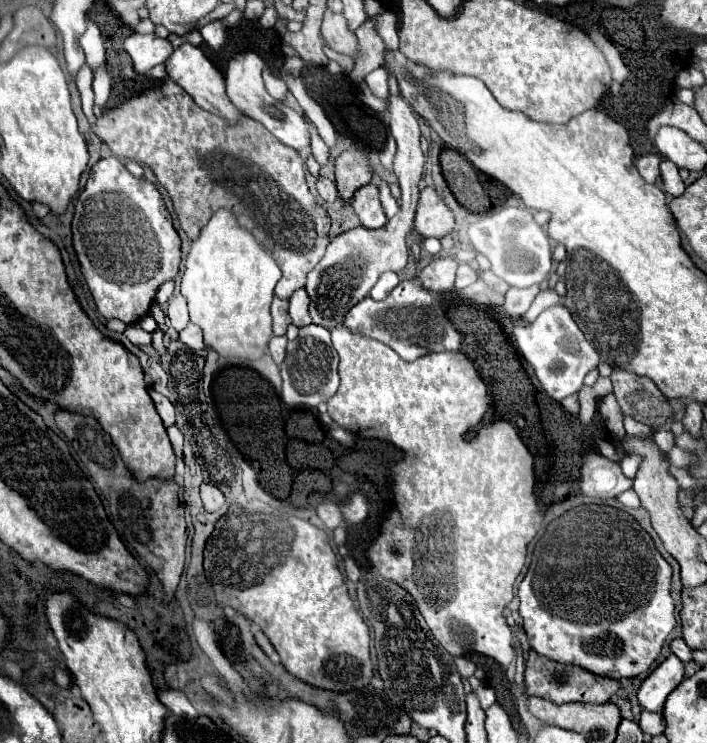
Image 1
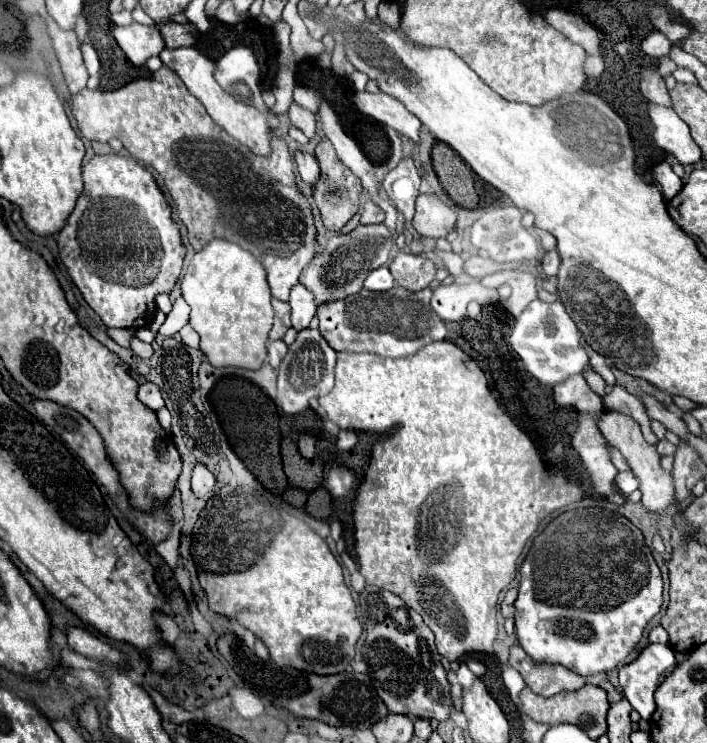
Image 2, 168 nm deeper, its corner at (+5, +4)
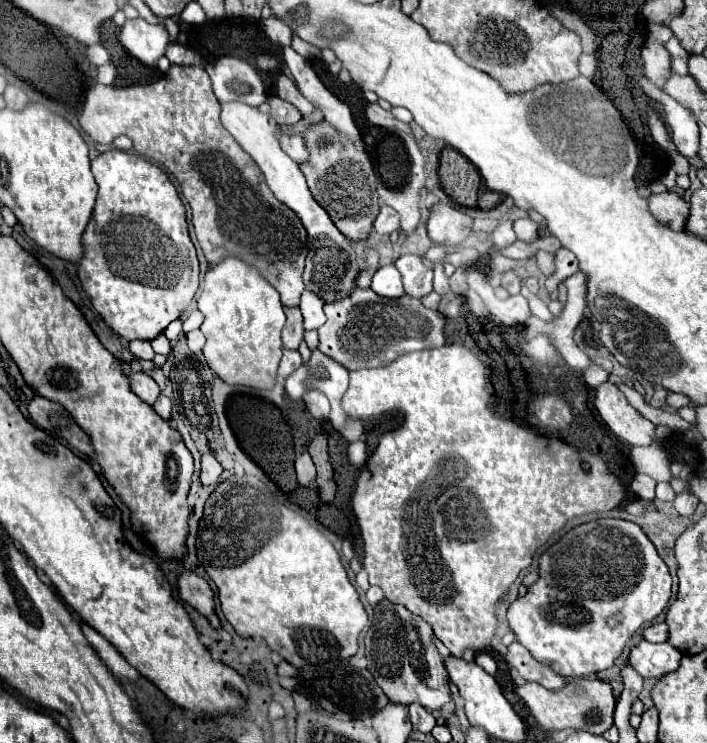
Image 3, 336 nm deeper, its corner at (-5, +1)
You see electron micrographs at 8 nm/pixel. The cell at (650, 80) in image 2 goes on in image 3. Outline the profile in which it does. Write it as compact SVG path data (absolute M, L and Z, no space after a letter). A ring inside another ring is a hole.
M653 41L653 43L645 43L643 45L643 61L645 61L645 75L659 87L665 85L667 75L669 75L669 67L671 67L671 59L669 59L669 51L665 49L663 43Z

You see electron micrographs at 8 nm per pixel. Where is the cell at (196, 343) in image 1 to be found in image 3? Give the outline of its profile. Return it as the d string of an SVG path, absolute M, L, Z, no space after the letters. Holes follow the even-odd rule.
M195 329L195 331L189 331L185 337L187 337L187 345L189 345L189 349L191 349L193 353L201 353L201 349L203 349L203 345L205 345L205 337L203 337L203 333L201 333L199 329Z

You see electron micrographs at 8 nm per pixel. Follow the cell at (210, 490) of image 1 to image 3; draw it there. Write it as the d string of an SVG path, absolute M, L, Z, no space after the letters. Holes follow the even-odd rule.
M211 453L201 455L201 483L203 485L215 485L223 467L217 463L217 459Z

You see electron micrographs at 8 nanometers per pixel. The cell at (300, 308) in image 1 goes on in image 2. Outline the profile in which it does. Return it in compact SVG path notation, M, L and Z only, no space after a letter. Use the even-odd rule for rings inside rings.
M297 284L291 288L291 298L289 298L289 304L291 304L291 324L295 330L303 330L311 324L313 316L315 316L315 302L313 302L313 294Z

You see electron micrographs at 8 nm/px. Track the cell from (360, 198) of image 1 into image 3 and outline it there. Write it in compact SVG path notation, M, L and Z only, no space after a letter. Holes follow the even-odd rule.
M383 205L381 213L375 219L375 231L377 233L393 233L397 229L399 229L399 213L393 207Z

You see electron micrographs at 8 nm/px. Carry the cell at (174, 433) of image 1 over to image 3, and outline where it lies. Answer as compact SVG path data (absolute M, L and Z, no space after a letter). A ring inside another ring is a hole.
M159 395L159 399L153 403L153 409L159 417L163 417L165 421L171 419L171 401L165 395Z

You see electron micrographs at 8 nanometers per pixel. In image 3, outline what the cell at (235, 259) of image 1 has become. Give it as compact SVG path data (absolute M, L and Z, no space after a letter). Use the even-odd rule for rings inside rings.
M227 257L205 275L203 291L197 299L205 315L201 331L207 339L203 347L209 369L229 385L271 389L281 361L281 329L285 325L279 293L251 265Z

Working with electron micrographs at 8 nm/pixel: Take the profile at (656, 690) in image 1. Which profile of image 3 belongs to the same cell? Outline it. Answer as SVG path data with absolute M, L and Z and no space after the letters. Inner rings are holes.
M641 639L629 655L629 663L643 679L657 679L679 667L681 653L669 643L649 643Z

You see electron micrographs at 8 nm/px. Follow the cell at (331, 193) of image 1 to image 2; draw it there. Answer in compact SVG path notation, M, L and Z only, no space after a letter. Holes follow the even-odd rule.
M297 152L295 154L295 164L297 164L297 172L299 172L299 176L301 176L301 180L305 184L309 184L309 186L317 184L317 180L319 180L319 164L311 154Z

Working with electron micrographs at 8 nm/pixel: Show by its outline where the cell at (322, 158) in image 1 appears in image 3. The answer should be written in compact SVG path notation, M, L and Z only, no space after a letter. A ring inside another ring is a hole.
M279 75L277 79L277 95L289 103L293 103L303 115L309 115L313 111L313 105L299 93L299 89L295 87L295 83L287 77L287 75Z

